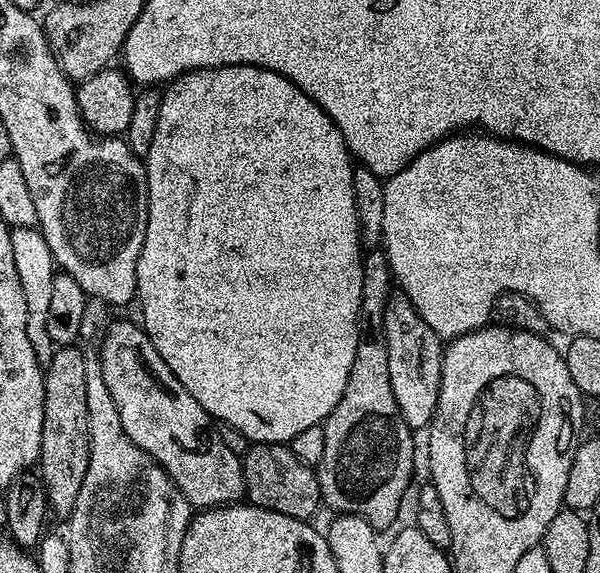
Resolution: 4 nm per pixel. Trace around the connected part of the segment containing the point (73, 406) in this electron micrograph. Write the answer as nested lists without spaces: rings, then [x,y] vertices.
[[[78,346],[56,347],[53,357],[45,364],[43,384],[45,385],[45,421],[41,433],[41,449],[37,474],[43,480],[47,491],[50,510],[62,517],[70,516],[73,505],[77,505],[77,493],[81,493],[81,481],[85,479],[85,469],[89,469],[89,405],[85,405],[85,365],[86,354],[79,352]]]

